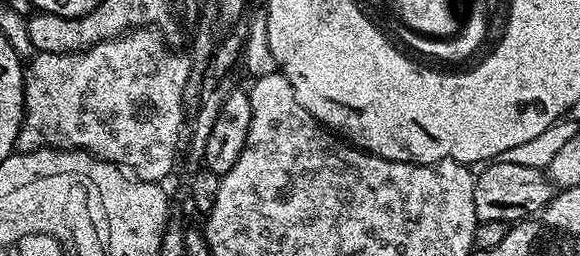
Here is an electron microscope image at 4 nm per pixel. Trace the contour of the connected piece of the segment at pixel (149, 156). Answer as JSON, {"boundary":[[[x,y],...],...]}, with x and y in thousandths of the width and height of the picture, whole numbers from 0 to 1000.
{"boundary":[[[247,105],[243,113],[228,113],[222,129],[212,129],[209,145],[195,145],[191,160],[181,160],[179,168],[172,168],[171,176],[159,180],[157,191],[147,191],[143,207],[67,207],[60,203],[59,219],[50,227],[43,242],[41,254],[41,297],[38,309],[38,352],[41,355],[41,402],[45,406],[45,422],[38,449],[38,492],[34,496],[34,512],[31,516],[31,563],[28,570],[29,594],[34,598],[53,598],[55,590],[62,590],[64,582],[98,582],[102,590],[147,590],[153,609],[171,613],[174,629],[184,629],[191,652],[202,652],[219,680],[229,684],[236,703],[241,707],[264,707],[267,715],[284,711],[284,691],[291,684],[293,672],[300,660],[300,625],[303,633],[310,613],[310,574],[307,590],[307,547],[316,547],[317,535],[317,496],[314,512],[314,426],[317,430],[317,383],[321,371],[321,328],[329,316],[331,285],[328,285],[328,270],[331,273],[331,238],[326,219],[321,223],[309,199],[305,188],[295,184],[286,148],[279,141],[278,129],[272,125],[271,113],[264,105]]]}

